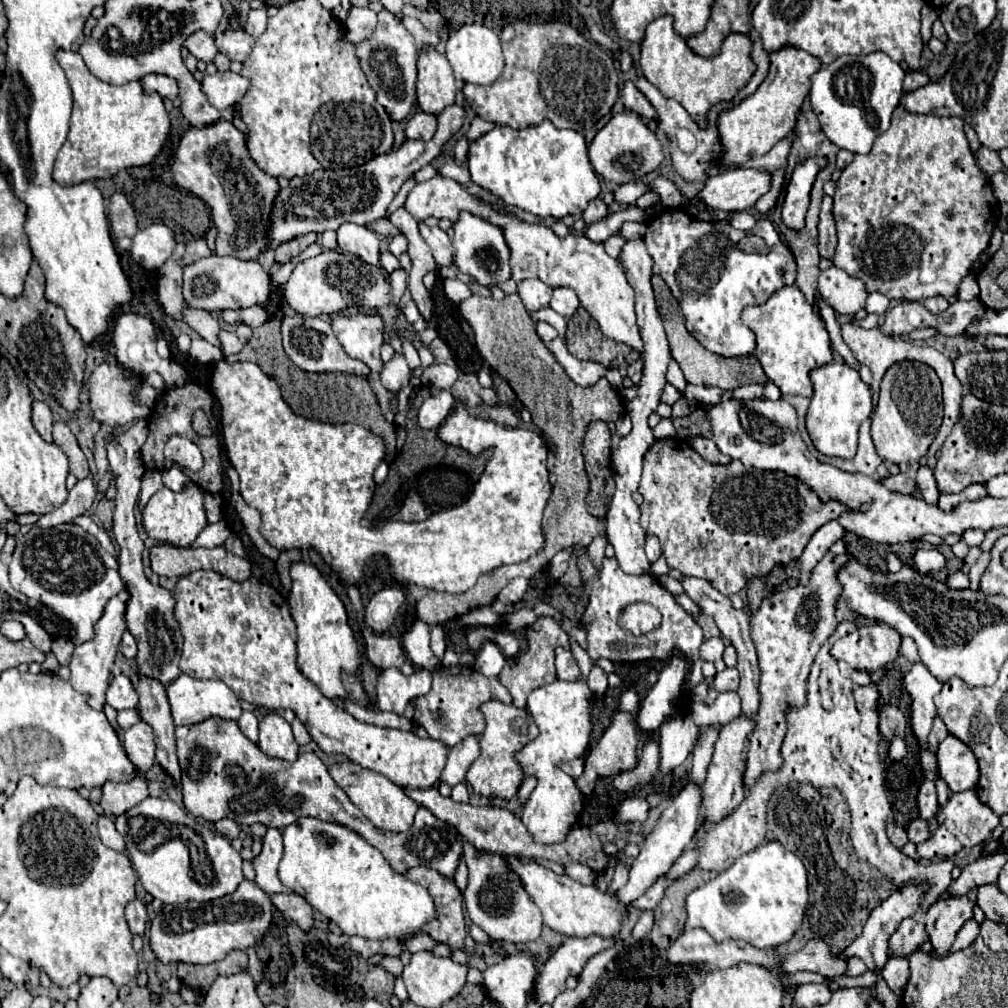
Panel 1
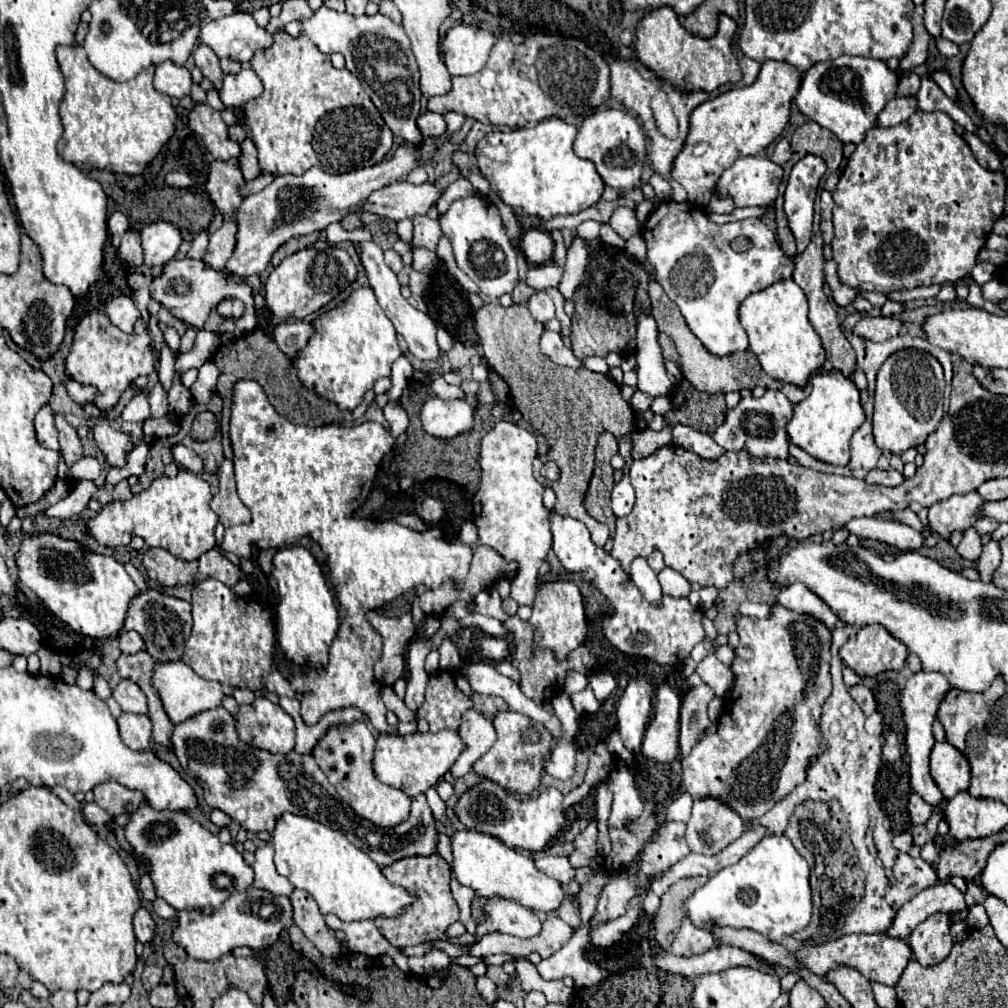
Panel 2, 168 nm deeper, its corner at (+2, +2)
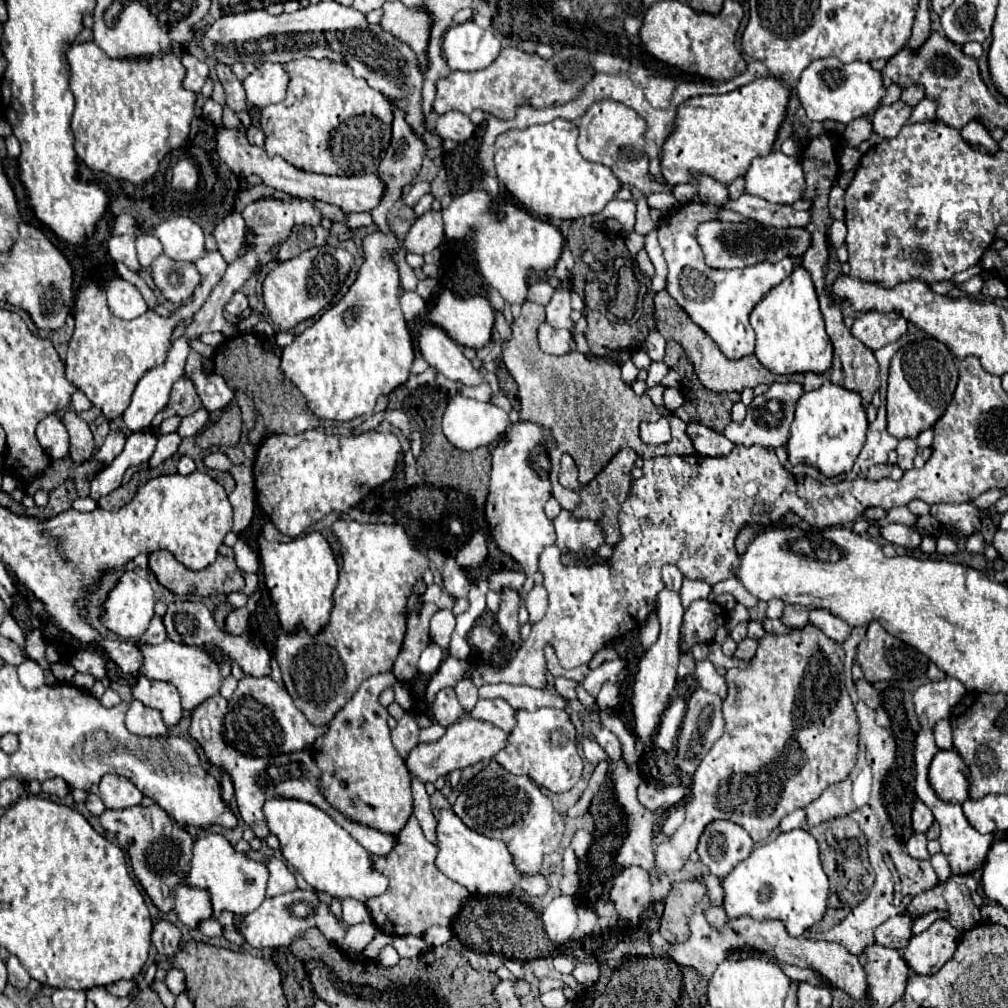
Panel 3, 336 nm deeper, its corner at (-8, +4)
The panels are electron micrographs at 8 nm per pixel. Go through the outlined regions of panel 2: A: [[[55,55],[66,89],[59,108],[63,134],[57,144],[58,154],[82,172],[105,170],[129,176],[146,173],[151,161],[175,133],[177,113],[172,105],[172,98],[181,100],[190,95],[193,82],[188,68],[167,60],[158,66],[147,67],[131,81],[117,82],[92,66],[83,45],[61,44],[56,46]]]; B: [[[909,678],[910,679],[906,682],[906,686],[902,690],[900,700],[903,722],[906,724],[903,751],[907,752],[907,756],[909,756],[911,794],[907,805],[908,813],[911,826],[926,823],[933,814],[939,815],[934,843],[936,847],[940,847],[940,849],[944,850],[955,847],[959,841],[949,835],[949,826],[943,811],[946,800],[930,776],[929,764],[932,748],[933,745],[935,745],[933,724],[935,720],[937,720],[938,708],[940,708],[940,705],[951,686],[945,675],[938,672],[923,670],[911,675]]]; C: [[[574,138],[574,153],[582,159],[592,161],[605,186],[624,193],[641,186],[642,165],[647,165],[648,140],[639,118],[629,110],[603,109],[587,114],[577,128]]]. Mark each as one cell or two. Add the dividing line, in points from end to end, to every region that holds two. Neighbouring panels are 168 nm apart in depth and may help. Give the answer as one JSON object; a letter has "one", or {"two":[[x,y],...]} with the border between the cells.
{"A":{"two":[[156,66],[152,85],[159,92],[163,92],[171,98]]},"B":{"two":[[911,792],[915,792],[930,807],[933,813]]},"C":"one"}

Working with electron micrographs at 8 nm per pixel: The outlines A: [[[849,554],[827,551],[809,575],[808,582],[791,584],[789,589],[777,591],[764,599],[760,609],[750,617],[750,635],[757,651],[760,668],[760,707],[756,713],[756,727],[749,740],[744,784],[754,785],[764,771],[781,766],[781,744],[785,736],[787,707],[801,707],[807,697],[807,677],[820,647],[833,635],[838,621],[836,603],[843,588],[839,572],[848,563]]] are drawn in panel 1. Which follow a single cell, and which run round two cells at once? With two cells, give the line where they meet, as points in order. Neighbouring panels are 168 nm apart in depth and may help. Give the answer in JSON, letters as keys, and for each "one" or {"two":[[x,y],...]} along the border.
{"A":"one"}

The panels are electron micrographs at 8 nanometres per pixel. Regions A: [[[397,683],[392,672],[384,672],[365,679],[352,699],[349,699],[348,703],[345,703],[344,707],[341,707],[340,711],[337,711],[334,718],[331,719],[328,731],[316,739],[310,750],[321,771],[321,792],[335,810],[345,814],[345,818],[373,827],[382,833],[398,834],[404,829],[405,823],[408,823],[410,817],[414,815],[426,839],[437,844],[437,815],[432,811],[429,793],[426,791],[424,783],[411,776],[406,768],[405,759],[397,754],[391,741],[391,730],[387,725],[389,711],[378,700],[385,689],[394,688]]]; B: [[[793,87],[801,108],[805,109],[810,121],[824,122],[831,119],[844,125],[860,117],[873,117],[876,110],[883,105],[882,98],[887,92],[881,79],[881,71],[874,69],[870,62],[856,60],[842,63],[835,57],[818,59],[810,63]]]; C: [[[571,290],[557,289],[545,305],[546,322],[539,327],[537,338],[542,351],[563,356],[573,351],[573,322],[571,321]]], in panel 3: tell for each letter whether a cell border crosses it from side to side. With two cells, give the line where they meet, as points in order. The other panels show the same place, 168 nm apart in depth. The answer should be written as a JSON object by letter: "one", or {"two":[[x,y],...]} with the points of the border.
{"A":{"two":[[411,776],[411,795],[413,814]]},"B":"one","C":{"two":[[544,322],[548,322],[555,327],[572,330]]}}

